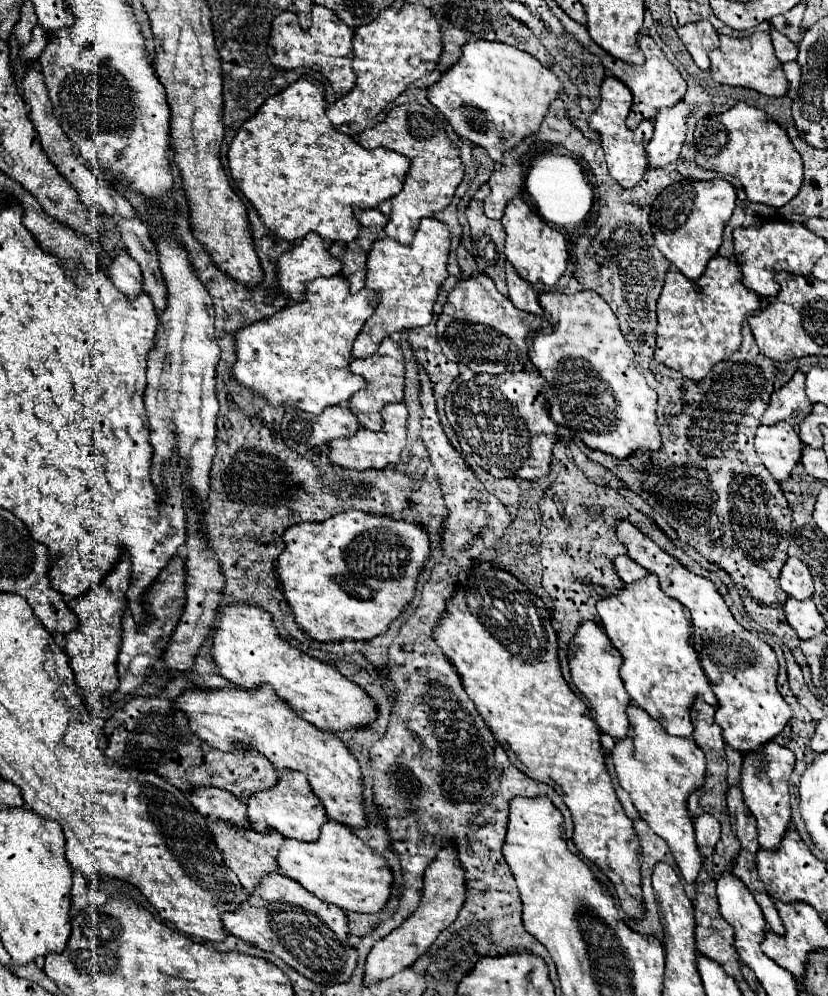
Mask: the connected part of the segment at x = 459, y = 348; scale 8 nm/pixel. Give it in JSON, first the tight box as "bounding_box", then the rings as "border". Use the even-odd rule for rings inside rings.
{"bounding_box":[436,274,550,374],"border":[[[478,274],[460,280],[448,294],[444,310],[436,322],[438,340],[442,352],[458,362],[466,364],[472,372],[502,374],[506,370],[532,370],[524,338],[530,330],[546,328],[550,322],[542,316],[532,316],[518,310],[508,296],[500,294],[490,276]]]}

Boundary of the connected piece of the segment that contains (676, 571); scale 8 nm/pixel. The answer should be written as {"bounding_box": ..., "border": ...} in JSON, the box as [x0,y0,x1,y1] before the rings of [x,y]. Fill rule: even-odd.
{"bounding_box":[616,520,792,754],"border":[[[620,520],[616,524],[616,538],[626,546],[628,556],[636,564],[658,576],[664,594],[682,602],[690,610],[694,650],[698,652],[712,692],[718,698],[716,724],[722,728],[724,742],[742,754],[756,750],[764,742],[770,742],[792,718],[790,706],[780,698],[780,692],[776,690],[778,662],[774,650],[736,622],[712,580],[690,572],[678,562],[678,558],[666,554],[646,534],[634,528],[634,524]]]}

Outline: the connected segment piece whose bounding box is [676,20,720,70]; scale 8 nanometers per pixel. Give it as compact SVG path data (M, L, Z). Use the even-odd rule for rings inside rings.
M692 22L686 26L676 28L680 40L684 42L684 46L688 48L688 52L692 54L694 62L702 68L708 70L710 68L710 60L708 60L708 52L718 48L718 32L714 30L714 26L710 22Z

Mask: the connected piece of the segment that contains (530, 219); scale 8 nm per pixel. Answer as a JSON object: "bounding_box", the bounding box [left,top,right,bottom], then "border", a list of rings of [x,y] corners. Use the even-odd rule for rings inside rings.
{"bounding_box":[502,196,568,288],"border":[[[516,196],[506,204],[502,224],[506,228],[504,252],[506,252],[506,258],[514,264],[516,272],[526,282],[532,282],[532,284],[544,282],[546,288],[552,288],[560,280],[560,276],[566,272],[566,266],[568,266],[568,244],[564,234],[548,226],[522,196]]]}

